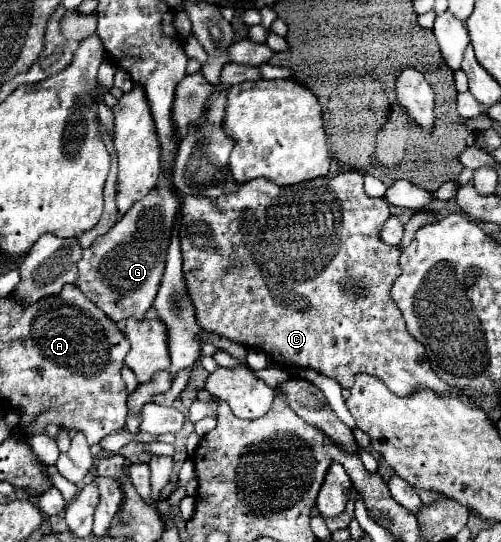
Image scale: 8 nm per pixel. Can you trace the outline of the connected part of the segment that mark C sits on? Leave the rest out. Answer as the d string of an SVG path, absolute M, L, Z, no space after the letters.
M345 171L339 173L335 177L319 177L313 181L305 181L299 185L291 185L291 187L279 187L269 183L269 179L253 179L247 181L239 187L237 193L229 193L229 195L221 195L217 199L207 199L207 197L185 197L183 201L183 209L181 209L181 251L183 251L183 271L185 271L185 279L187 279L187 289L189 295L193 299L195 311L197 311L197 319L201 323L201 327L207 333L215 333L223 339L229 339L233 343L251 347L251 349L261 349L263 353L269 355L269 359L275 365L281 367L311 367L315 371L319 371L325 377L335 379L341 387L351 389L353 385L353 377L357 373L367 373L373 375L377 379L381 379L395 395L409 395L413 393L413 389L417 385L425 385L431 391L437 391L439 395L445 393L453 393L459 399L463 399L467 405L473 403L475 407L479 407L479 403L463 393L459 393L455 387L443 383L431 369L431 363L425 355L425 347L421 347L421 343L417 343L405 329L405 321L401 317L401 311L397 309L397 305L393 303L389 291L397 279L397 275L401 275L401 267L399 267L399 255L401 249L399 247L391 247L385 245L379 237L381 227L385 225L385 219L389 219L391 215L391 207L385 199L375 199L369 197L363 191L363 175L357 171Z

